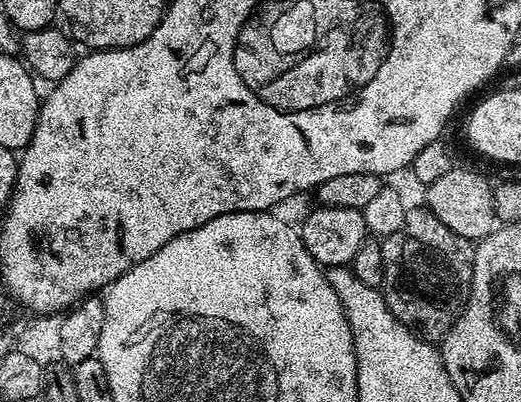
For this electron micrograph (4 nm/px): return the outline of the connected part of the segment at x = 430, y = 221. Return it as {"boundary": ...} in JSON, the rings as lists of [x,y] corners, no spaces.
{"boundary":[[[425,208],[407,209],[406,219],[401,232],[381,243],[383,254],[382,295],[396,320],[400,320],[408,329],[425,338],[427,342],[437,343],[450,331],[450,325],[458,319],[470,294],[472,264],[474,263],[475,243],[464,236],[456,236],[452,228],[447,228],[431,210]]]}

